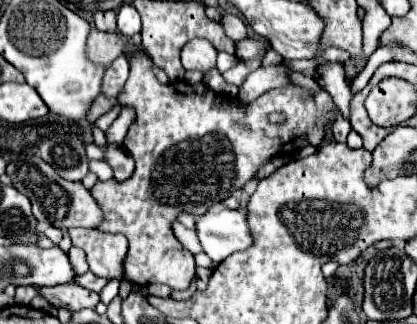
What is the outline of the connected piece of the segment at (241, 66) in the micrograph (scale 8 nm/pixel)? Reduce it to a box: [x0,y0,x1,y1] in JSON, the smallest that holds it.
[222,60,260,86]

